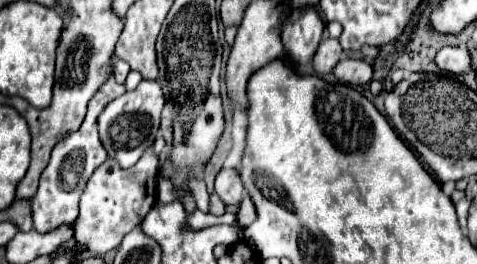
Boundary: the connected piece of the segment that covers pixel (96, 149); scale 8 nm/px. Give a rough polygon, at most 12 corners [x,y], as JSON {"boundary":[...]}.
{"boundary":[[113,74],[81,128],[51,150],[31,198],[41,234],[79,214],[89,176],[107,160],[103,108],[125,94]]}

